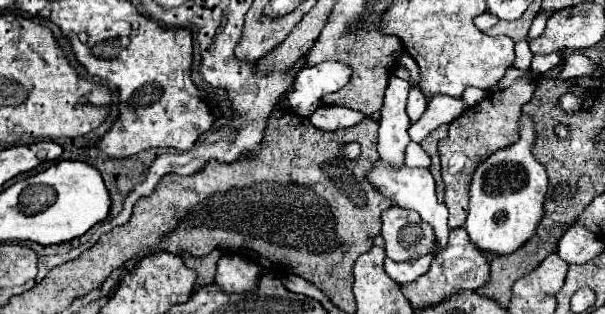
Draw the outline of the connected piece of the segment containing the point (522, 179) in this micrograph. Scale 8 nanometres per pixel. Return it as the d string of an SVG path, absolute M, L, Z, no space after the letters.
M521 117L519 133L521 139L515 145L499 149L489 159L485 159L477 167L471 181L471 201L465 229L477 249L493 253L495 257L511 255L521 249L535 235L535 229L543 219L543 201L549 181L545 167L535 161L531 153L531 145L535 141L531 117Z

